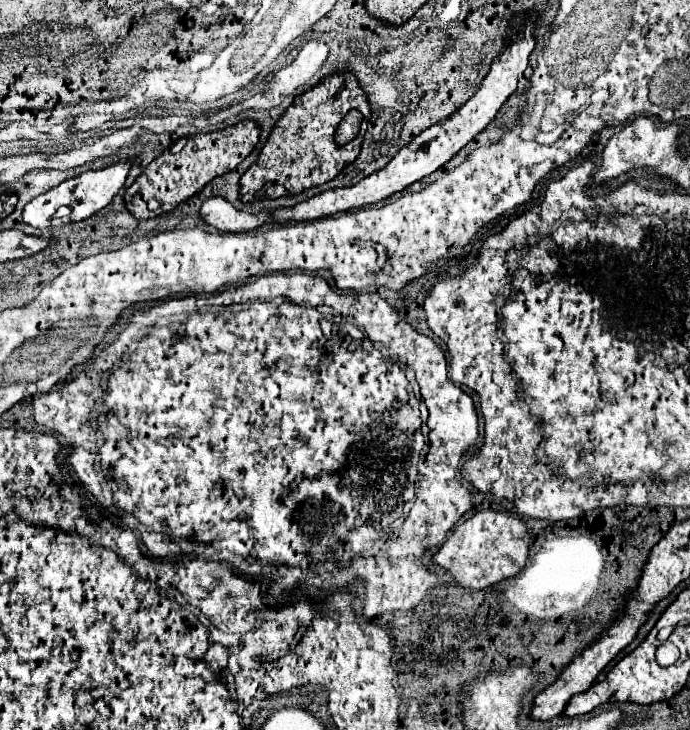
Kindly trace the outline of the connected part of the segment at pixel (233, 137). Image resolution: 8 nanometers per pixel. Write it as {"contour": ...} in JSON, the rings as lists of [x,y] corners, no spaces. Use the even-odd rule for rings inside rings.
{"contour":[[[252,119],[240,121],[240,123],[232,125],[230,129],[190,135],[188,143],[182,151],[174,153],[172,149],[166,149],[128,187],[128,191],[124,195],[128,211],[138,219],[140,217],[150,219],[150,217],[156,217],[156,215],[162,215],[162,213],[174,209],[178,203],[182,203],[188,197],[192,197],[194,193],[198,193],[208,181],[232,171],[240,161],[244,161],[256,147],[258,137],[260,137],[260,125]]]}

